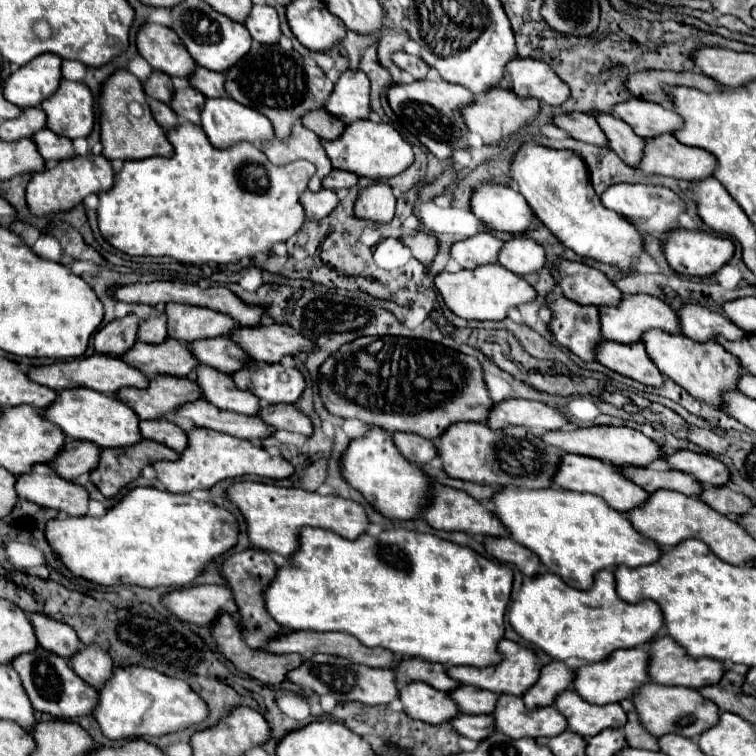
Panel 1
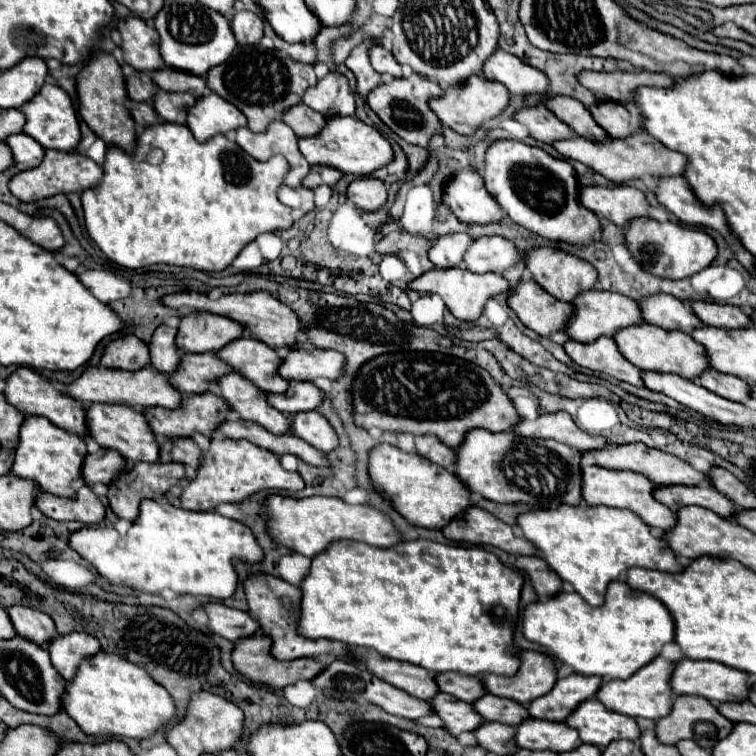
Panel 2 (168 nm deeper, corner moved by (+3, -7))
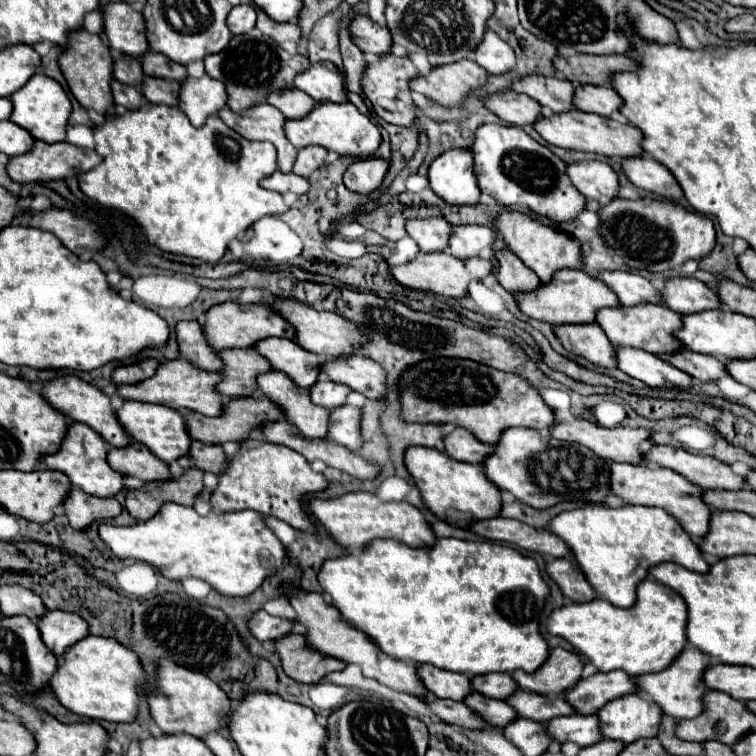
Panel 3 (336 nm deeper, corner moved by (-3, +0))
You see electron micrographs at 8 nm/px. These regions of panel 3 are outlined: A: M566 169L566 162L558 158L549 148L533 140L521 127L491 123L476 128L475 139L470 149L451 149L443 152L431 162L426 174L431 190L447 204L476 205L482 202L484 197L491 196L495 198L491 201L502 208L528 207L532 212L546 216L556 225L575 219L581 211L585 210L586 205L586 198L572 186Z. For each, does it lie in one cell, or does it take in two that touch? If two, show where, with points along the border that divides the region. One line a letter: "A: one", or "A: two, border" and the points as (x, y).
A: two, border (470, 149), (476, 184), (484, 196)

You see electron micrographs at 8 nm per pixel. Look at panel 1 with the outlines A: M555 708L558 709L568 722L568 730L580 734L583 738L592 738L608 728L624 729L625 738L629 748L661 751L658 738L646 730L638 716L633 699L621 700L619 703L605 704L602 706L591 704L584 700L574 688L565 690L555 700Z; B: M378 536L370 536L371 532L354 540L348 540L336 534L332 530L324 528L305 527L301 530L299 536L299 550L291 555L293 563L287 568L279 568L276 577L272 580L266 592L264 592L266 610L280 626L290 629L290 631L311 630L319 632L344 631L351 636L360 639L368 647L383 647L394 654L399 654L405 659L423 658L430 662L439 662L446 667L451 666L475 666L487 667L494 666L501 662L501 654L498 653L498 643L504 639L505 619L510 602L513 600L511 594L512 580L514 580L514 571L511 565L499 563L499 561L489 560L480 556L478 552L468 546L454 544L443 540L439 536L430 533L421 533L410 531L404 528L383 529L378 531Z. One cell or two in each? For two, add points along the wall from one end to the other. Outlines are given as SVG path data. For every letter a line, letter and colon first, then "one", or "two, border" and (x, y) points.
A: two, border (619, 702), (626, 715), (626, 722), (623, 728)
B: one

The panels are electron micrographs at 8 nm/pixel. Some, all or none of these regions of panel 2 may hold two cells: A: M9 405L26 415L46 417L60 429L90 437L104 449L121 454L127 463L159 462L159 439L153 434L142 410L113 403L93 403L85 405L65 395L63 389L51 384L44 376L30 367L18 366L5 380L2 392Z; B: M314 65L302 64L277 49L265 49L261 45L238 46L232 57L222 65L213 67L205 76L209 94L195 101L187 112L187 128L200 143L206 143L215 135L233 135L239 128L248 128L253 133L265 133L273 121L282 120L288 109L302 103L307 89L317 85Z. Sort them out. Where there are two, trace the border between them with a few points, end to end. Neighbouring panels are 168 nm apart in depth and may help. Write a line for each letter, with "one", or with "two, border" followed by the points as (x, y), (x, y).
A: two, border (86, 405), (84, 408), (85, 432), (82, 436)
B: two, border (209, 92), (216, 92), (234, 104), (245, 116), (248, 127)

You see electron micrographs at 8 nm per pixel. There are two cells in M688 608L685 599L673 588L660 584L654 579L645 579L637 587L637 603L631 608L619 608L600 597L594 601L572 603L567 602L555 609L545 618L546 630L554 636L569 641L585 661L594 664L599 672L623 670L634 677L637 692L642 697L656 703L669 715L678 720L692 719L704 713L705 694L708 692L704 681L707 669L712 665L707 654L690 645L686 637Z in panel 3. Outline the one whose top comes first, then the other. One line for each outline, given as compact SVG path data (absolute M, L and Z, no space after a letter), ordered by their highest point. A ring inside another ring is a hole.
M648 578L639 583L637 603L631 608L615 607L600 597L590 602L572 603L568 601L566 605L555 609L546 616L545 627L552 635L569 641L575 647L576 652L585 661L594 664L599 672L620 669L634 677L665 670L678 658L689 644L686 637L687 621L688 608L685 599L673 588Z
M688 644L667 669L634 676L633 680L636 682L637 692L659 705L664 715L678 720L692 719L706 710L704 697L709 689L704 681L704 675L711 665L711 659L707 654Z

